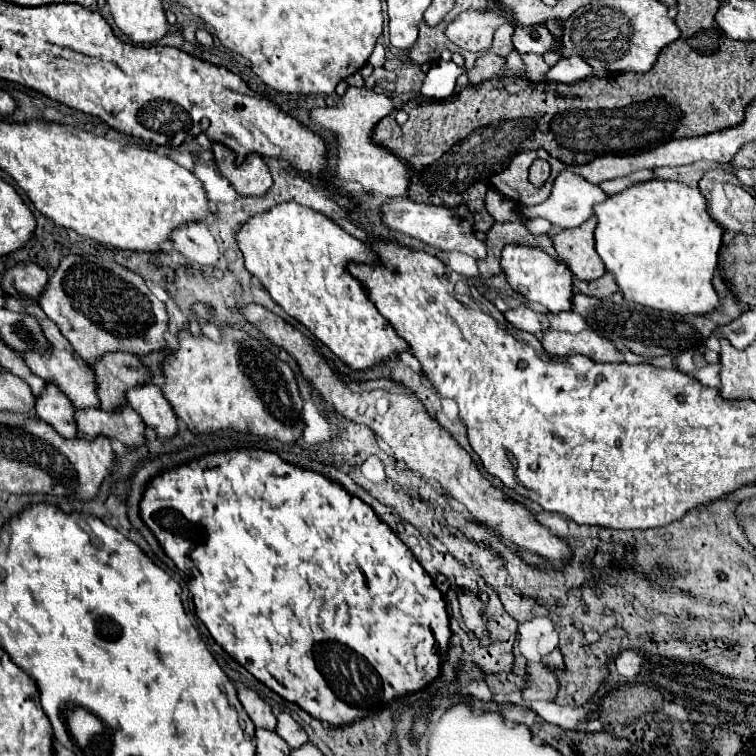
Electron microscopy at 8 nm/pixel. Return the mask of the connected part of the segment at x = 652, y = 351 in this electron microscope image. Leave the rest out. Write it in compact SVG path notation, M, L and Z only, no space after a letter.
M715 276L713 284L719 294L721 306L707 316L679 316L679 314L657 312L657 310L651 310L651 308L645 308L639 304L629 304L627 300L623 300L623 296L619 292L615 292L609 298L591 298L585 294L575 294L573 310L579 312L587 320L587 324L593 332L605 336L611 342L627 346L629 350L633 350L639 356L663 356L665 354L665 356L675 358L679 352L699 350L717 326L727 324L741 316L739 302L733 296L733 292L727 288L725 280L721 276Z

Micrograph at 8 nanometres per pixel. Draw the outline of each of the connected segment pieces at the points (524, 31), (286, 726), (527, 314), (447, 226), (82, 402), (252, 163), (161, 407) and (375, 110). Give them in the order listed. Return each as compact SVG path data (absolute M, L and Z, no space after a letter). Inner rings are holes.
M535 24L529 28L517 28L513 34L513 44L517 52L533 52L533 54L545 54L547 50L555 48L553 36L543 24Z
M281 712L281 714L277 716L277 728L275 728L275 732L277 732L291 748L299 748L299 746L303 746L303 744L309 742L307 732L305 732L287 712Z
M523 304L513 308L513 310L507 310L505 320L511 322L515 328L525 330L525 332L535 334L535 336L541 336L541 332L549 328L549 320L543 312L535 312L529 306L523 306Z
M401 198L399 202L383 204L381 206L381 222L397 232L403 232L407 236L419 238L425 244L433 248L443 248L443 250L453 250L453 252L463 252L473 258L485 258L485 244L479 242L473 236L473 214L465 208L437 208L437 206L427 206L427 204L417 204L409 198Z
M9 298L5 308L13 310L13 312L29 312L29 314L37 316L39 324L43 326L45 336L53 344L51 352L43 352L43 354L39 354L39 352L25 352L23 360L27 362L27 366L37 376L41 376L45 382L55 382L57 388L73 402L75 408L95 408L95 406L99 406L99 396L95 396L95 376L91 376L91 368L81 360L81 356L71 348L71 344L67 344L67 338L59 332L59 328L55 324L51 324L51 320L43 314L43 310L39 306L27 306L27 308L23 308L15 298Z
M219 146L215 156L219 172L241 196L263 196L271 188L271 172L259 154L247 154L239 166L235 164L235 154L229 148Z
M153 382L131 388L127 392L127 402L143 418L147 428L159 428L159 440L165 442L177 436L177 416L161 388Z
M347 88L343 98L335 106L309 110L313 122L319 124L321 128L331 130L337 138L337 168L335 168L337 180L345 184L357 182L363 186L365 192L383 194L387 198L399 198L407 194L407 184L409 184L407 164L371 140L373 126L381 118L385 118L391 110L393 104L389 96L375 94L373 90L367 88Z

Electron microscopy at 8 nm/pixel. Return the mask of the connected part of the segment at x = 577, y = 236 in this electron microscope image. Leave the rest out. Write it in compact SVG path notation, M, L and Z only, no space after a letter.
M595 216L585 220L577 228L565 228L551 236L555 250L561 260L569 266L569 270L579 280L597 280L605 274L605 264L595 252L593 244L593 230L595 230Z

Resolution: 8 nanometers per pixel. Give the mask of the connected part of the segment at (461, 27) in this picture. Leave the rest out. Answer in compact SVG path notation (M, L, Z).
M489 6L483 12L479 10L463 12L457 20L453 20L447 26L445 34L451 42L461 46L463 50L483 52L491 46L493 32L501 24L507 24L507 20L503 20L501 16L495 16L495 12L491 12L491 6Z

